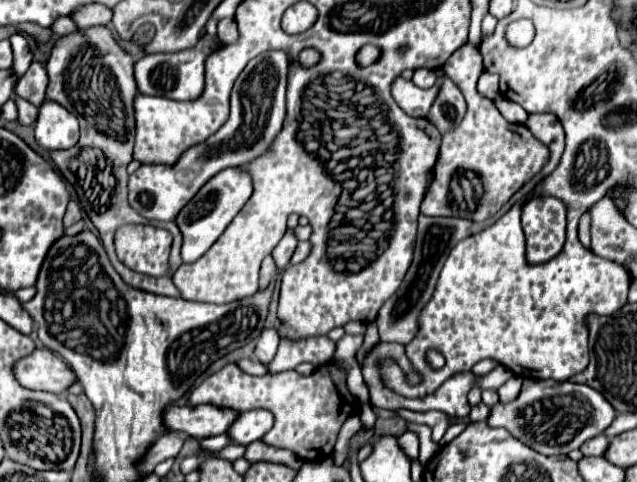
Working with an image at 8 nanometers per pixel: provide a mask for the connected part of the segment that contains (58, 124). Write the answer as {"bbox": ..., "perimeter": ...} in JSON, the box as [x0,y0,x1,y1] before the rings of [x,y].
{"bbox":[36,101,78,149],"perimeter":[[[44,101],[36,121],[36,141],[44,149],[68,149],[78,141],[78,119],[56,101]]]}

